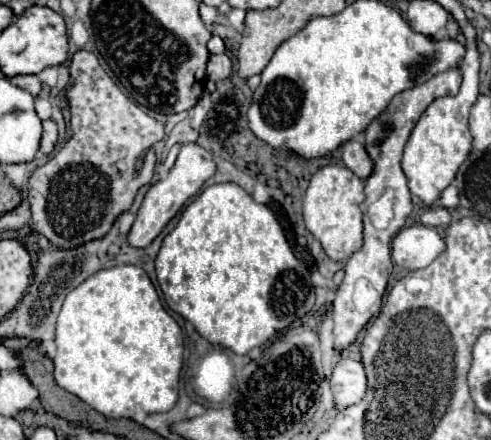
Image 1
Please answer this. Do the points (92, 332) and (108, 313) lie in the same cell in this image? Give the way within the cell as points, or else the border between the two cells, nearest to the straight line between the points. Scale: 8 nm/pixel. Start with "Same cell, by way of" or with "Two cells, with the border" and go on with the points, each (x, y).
Same cell, by way of (105, 326)

